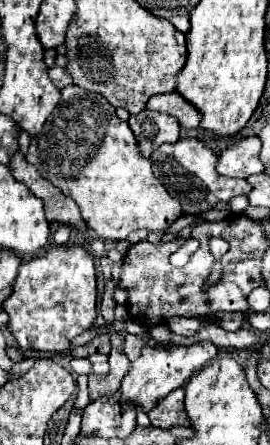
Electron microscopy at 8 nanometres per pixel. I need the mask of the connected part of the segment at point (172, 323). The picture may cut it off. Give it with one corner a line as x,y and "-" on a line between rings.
180,316
170,318
166,324
174,334
180,336
194,336
200,330
200,326
204,326
204,322
200,322
198,318
180,318

